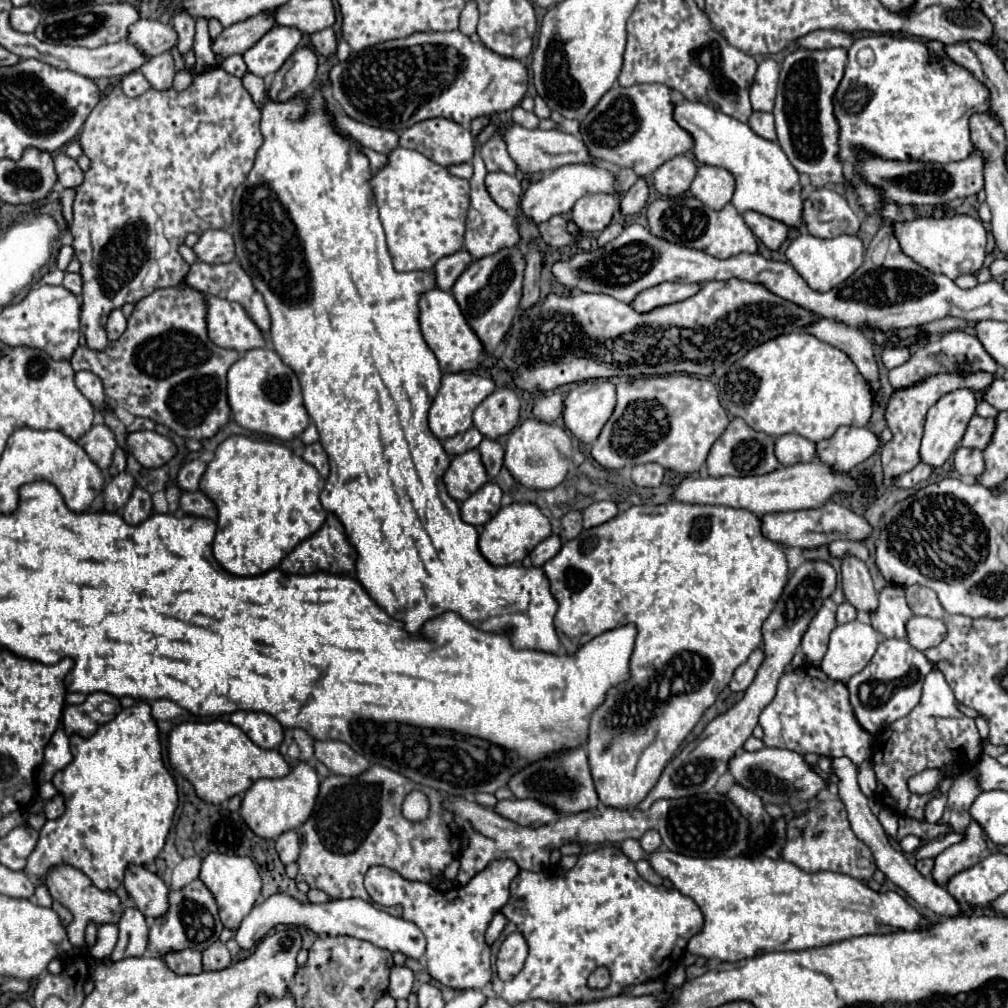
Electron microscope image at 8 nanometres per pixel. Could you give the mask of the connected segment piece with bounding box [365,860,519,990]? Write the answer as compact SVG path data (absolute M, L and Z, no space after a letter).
M493 860L489 866L479 872L467 886L451 888L439 892L425 882L403 880L391 868L373 866L365 874L365 888L373 902L381 906L401 906L403 918L415 922L427 938L427 970L443 986L455 990L483 988L491 982L491 960L489 946L483 940L483 934L491 918L503 908L510 899L510 883L519 874L519 866L513 860Z

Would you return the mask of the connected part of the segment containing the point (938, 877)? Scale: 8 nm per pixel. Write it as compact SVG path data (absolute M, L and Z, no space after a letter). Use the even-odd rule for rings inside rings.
M971 820L971 824L961 832L963 840L959 844L949 846L935 858L935 868L933 868L933 880L945 886L951 876L955 876L961 870L967 870L975 866L987 852L987 842L985 842L985 832Z

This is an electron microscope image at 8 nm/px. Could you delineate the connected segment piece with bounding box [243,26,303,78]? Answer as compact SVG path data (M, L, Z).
M275 26L243 54L243 60L249 72L265 78L267 74L275 74L283 66L283 62L293 54L301 40L303 32L299 32L297 28Z

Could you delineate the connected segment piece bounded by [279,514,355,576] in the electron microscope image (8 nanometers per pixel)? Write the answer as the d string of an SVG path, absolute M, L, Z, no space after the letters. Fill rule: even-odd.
M329 514L325 524L311 538L303 540L291 554L283 558L283 562L279 564L279 570L287 574L299 574L299 576L309 576L315 572L353 576L355 574L355 550L349 544L339 518L335 514Z

